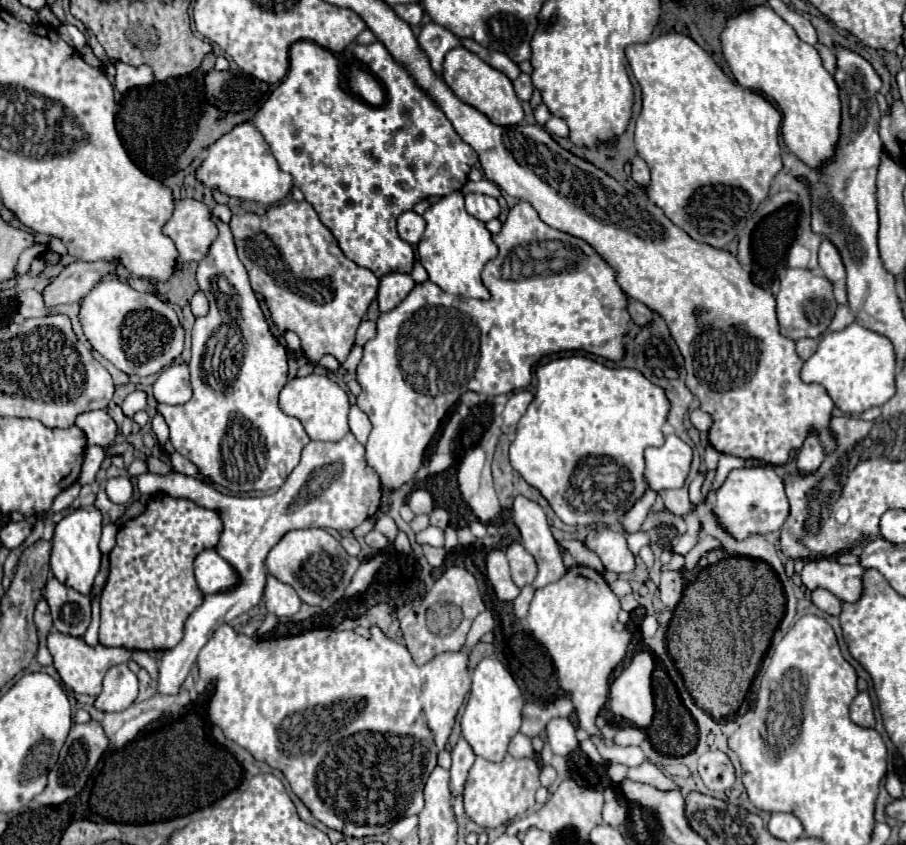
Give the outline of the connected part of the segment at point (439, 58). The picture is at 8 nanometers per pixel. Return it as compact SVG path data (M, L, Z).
M428 23L422 27L422 33L418 35L418 47L424 51L424 55L430 61L430 67L436 75L442 75L442 63L444 55L458 47L458 39L444 27L436 23Z

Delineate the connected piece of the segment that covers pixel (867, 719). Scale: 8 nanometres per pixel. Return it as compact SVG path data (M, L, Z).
M866 691L858 693L850 705L852 721L860 727L874 727L874 713L872 713L872 701Z

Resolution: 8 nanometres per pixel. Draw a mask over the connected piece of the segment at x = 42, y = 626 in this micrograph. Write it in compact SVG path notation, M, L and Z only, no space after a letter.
M44 599L36 605L36 611L34 611L34 623L36 623L38 635L40 635L42 639L52 631L52 617L50 617L48 603L46 603Z

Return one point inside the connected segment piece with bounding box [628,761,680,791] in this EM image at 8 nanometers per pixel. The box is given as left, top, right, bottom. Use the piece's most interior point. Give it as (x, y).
(647, 773)

